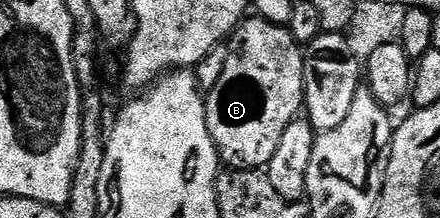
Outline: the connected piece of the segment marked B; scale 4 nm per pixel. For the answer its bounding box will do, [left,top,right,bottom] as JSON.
[206,18,305,170]

